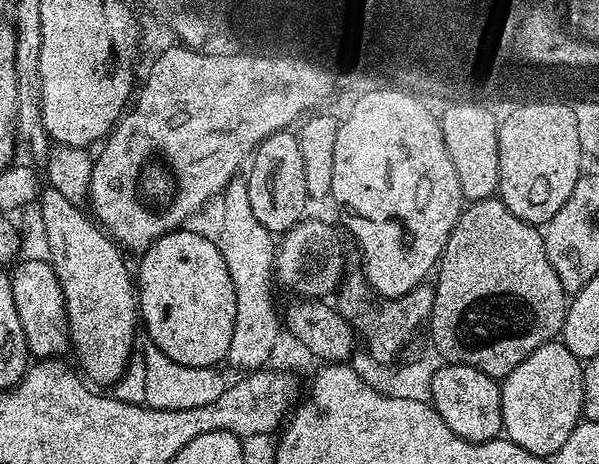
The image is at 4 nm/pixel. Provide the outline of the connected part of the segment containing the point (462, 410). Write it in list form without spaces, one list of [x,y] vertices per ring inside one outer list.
[[[446,364],[431,375],[429,403],[460,438],[473,444],[499,439],[502,426],[502,390],[499,381],[472,366]]]

